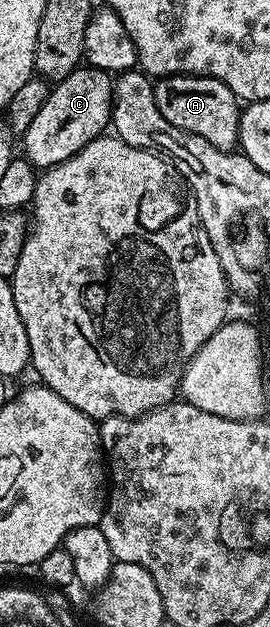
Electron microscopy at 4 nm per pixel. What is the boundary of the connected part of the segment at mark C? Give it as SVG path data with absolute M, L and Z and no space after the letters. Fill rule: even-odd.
M89 65L78 67L51 86L48 101L44 101L40 113L32 117L32 125L28 125L26 132L20 136L21 154L36 169L68 161L68 157L80 153L84 145L111 126L113 113L114 79L111 72Z

